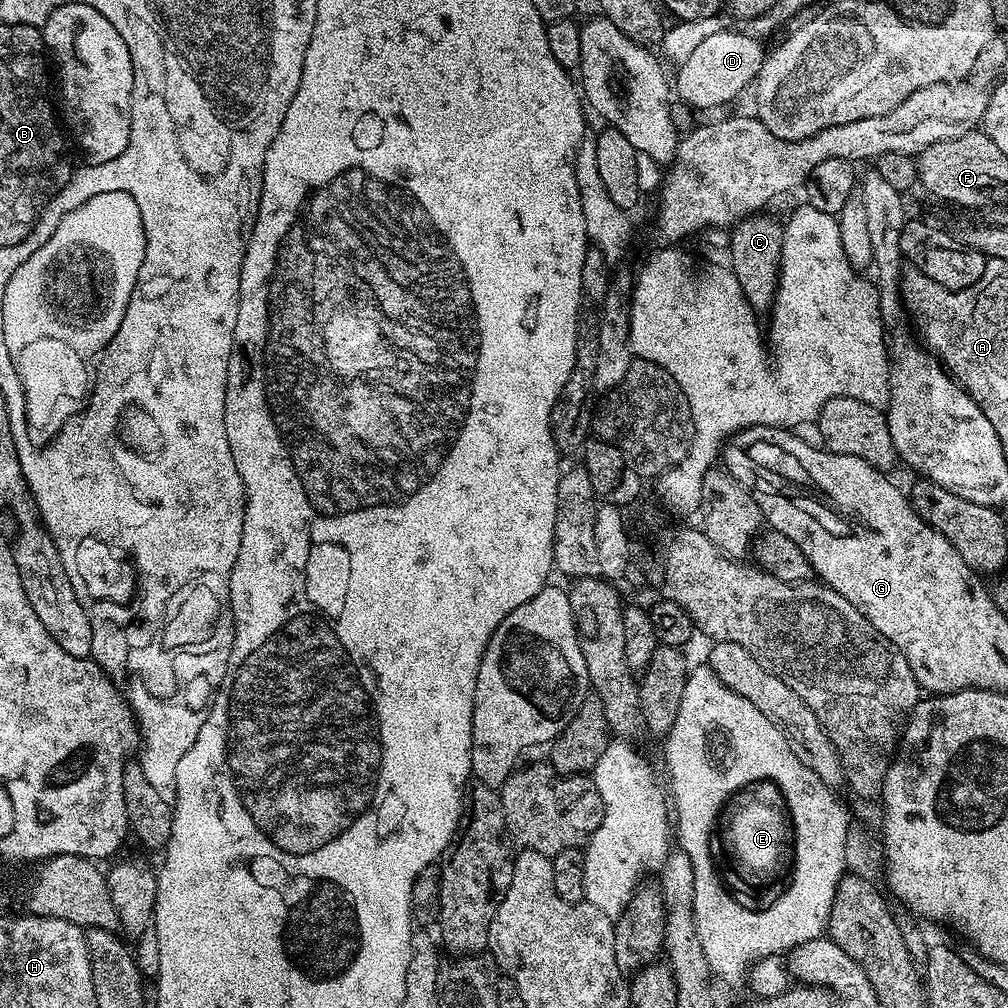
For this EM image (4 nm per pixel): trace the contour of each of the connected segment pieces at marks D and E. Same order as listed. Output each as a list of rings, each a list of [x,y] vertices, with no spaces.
[[[725,30],[705,38],[690,58],[682,62],[674,72],[674,92],[683,103],[693,110],[699,108],[720,108],[731,102],[735,96],[749,91],[750,85],[760,73],[766,55],[761,41],[747,31],[731,32]]]
[[[759,780],[757,784],[748,784],[741,792],[735,792],[725,803],[722,820],[723,824],[725,820],[724,837],[721,838],[720,844],[724,848],[729,848],[729,852],[724,856],[723,865],[727,871],[742,874],[744,880],[761,880],[769,886],[775,885],[775,880],[783,872],[785,875],[789,871],[790,849],[794,844],[792,821],[784,802],[784,795],[771,780]]]

